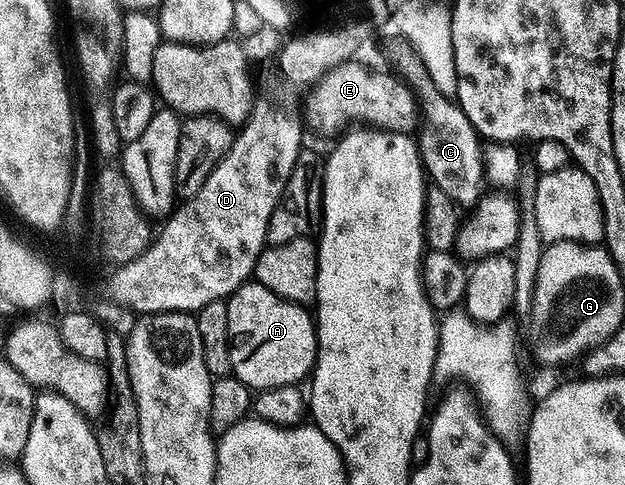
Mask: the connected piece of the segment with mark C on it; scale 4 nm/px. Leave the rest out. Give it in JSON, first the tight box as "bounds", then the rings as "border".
{"bounds":[414,75,486,209],"border":[[[421,75],[419,79],[414,84],[414,92],[418,97],[423,123],[425,120],[428,125],[418,136],[418,147],[427,179],[461,209],[471,209],[486,192],[482,137],[455,99],[441,94],[428,76]]]}

